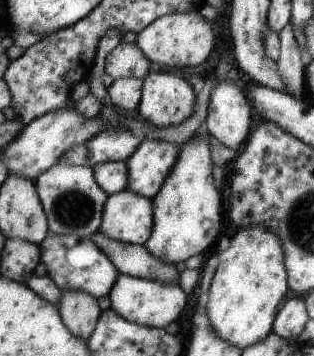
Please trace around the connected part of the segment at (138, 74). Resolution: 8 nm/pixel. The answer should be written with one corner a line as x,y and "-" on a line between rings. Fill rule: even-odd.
118,41
105,58
105,73
117,78
144,79
149,71
149,62
135,43

